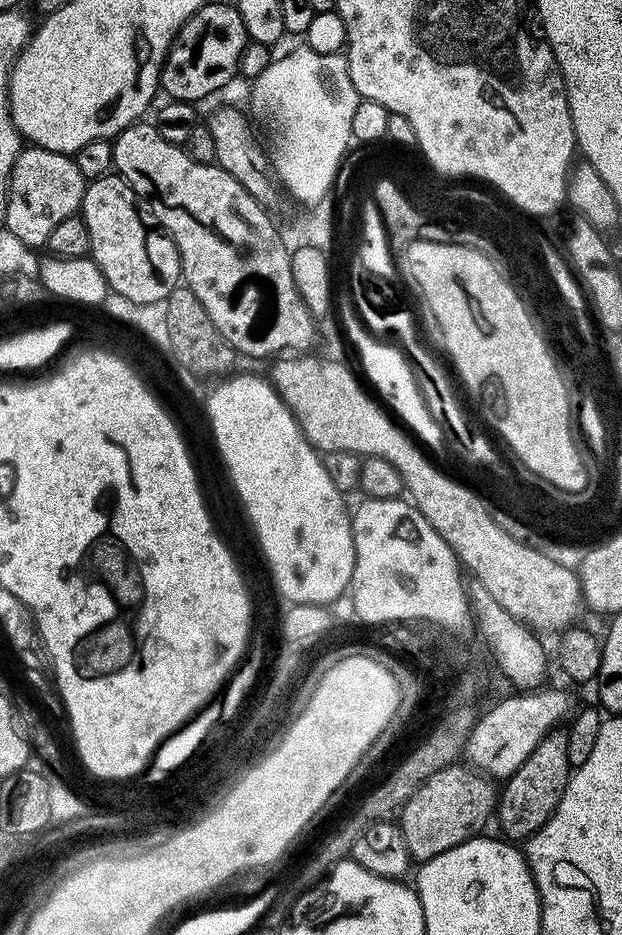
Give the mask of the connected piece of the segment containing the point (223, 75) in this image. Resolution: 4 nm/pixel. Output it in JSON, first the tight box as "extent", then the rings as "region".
{"extent":[160,2,248,102],"region":[[[205,2],[189,20],[168,47],[168,56],[160,71],[160,88],[165,97],[174,100],[197,102],[224,88],[240,71],[242,50],[248,44],[246,26],[242,26],[242,14],[231,3]]]}

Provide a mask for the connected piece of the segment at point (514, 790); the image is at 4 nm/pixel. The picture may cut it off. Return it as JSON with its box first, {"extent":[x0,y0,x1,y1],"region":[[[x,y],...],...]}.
{"extent":[496,726,572,842],"region":[[[557,726],[547,732],[530,750],[530,758],[515,771],[514,775],[507,777],[505,788],[501,789],[496,811],[496,823],[498,822],[505,839],[512,842],[522,842],[537,832],[552,816],[568,779],[572,773],[570,758],[566,758],[567,731]]]}

